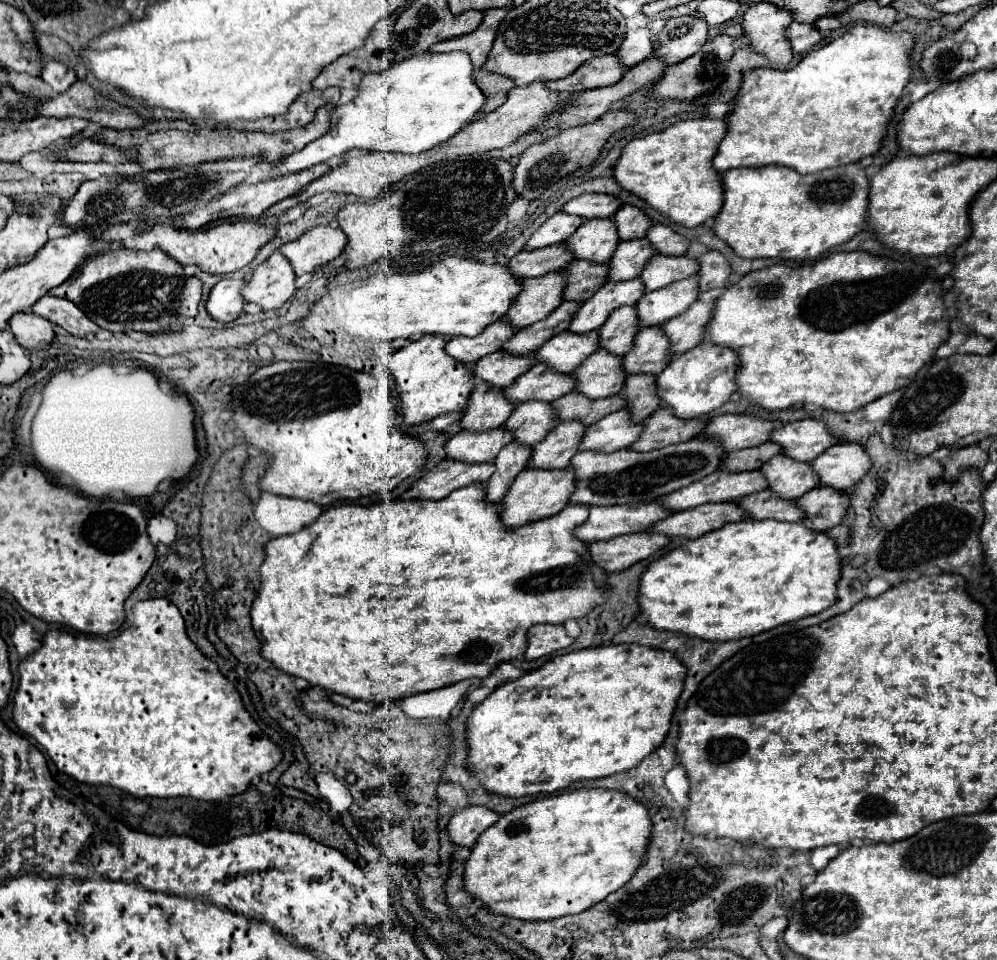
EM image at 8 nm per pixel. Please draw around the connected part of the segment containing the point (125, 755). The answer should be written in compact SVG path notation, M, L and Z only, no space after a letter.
M152 598L152 600L142 600L134 608L134 622L130 628L126 628L122 634L112 636L112 638L102 638L102 636L74 636L66 632L64 628L52 628L44 640L42 648L30 654L26 660L20 662L20 688L14 698L14 722L18 728L32 738L36 738L38 744L42 744L48 752L48 756L54 760L60 772L72 776L78 782L84 784L104 784L112 788L120 788L134 798L170 798L170 796L188 796L196 800L222 800L230 798L236 794L242 794L254 776L262 776L276 768L282 762L282 748L272 742L266 734L260 734L260 726L254 722L254 718L246 712L240 694L236 692L234 684L228 682L220 672L218 666L208 660L188 638L186 628L184 628L184 618L176 610L172 602L166 598Z

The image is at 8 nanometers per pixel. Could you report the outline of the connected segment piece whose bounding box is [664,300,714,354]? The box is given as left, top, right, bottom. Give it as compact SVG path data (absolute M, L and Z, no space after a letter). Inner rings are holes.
M696 300L684 314L664 322L664 332L670 338L674 354L692 350L704 340L704 326L712 316L712 304L714 302Z

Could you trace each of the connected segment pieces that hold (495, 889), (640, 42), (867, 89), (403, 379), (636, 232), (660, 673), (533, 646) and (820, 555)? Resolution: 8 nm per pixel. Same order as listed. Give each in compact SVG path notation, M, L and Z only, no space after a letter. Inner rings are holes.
M578 788L546 796L510 810L482 832L466 862L464 884L466 890L494 914L520 920L554 920L566 914L578 914L602 902L634 876L650 844L650 834L652 820L648 808L636 802L636 798L620 794L620 790Z
M648 28L628 30L620 50L616 50L616 56L620 56L620 64L624 68L632 68L644 58L648 58L652 54L652 42L654 34Z
M856 24L836 40L810 50L792 70L756 68L744 74L742 90L732 114L728 114L728 132L714 158L718 172L730 168L762 168L780 164L800 174L820 172L832 166L858 162L880 150L888 122L912 76L914 38L908 32L886 32L872 24Z
M422 336L414 340L406 348L394 352L392 360L388 362L388 370L396 378L400 398L402 398L402 412L406 424L422 424L430 422L436 416L464 410L464 402L468 402L468 394L472 394L474 378L468 364L452 360L444 350L444 338Z
M624 204L614 216L612 222L620 232L620 240L644 238L644 234L652 228L652 220L634 204Z
M612 644L612 646L582 648L576 652L554 656L544 666L520 676L516 682L502 684L496 692L492 692L484 702L480 702L474 708L474 714L468 720L468 732L466 732L466 740L468 740L468 748L470 748L470 754L468 754L470 772L480 776L486 790L500 794L500 796L520 798L526 794L554 794L558 790L568 788L572 782L578 782L578 780L594 780L594 778L604 778L604 776L612 776L616 772L630 770L664 742L664 738L670 730L672 714L674 714L678 698L682 694L682 688L684 688L684 664L670 650L660 650L660 648L650 648L650 646L644 648L640 644Z
M538 624L528 630L528 648L524 656L526 660L536 660L552 652L558 652L562 648L568 648L570 644L572 644L572 638L566 636L564 626Z
M732 522L720 530L708 532L684 546L674 548L660 560L652 562L638 594L648 624L658 630L682 632L702 640L740 640L774 626L818 614L836 602L836 582L840 580L840 556L836 542L822 532L808 530L802 522Z

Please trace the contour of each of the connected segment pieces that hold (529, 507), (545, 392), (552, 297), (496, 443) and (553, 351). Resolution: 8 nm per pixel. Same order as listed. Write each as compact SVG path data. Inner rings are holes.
M572 466L564 470L524 470L516 476L514 484L502 500L502 522L506 526L522 526L540 518L554 516L564 510L574 488L576 476L572 474Z
M536 364L504 392L510 402L526 402L532 398L542 402L554 402L556 398L572 392L574 386L576 382L572 382L572 374L552 374L548 366Z
M550 272L538 278L526 278L522 280L522 292L514 300L506 318L516 326L516 330L540 322L548 314L552 314L556 306L562 304L562 292L564 276L560 272Z
M504 426L496 430L484 430L480 434L472 434L468 430L460 430L446 444L446 454L454 460L462 462L492 462L504 444L512 442L512 434L504 430Z
M564 330L550 338L540 350L534 352L538 362L546 362L556 372L572 372L584 358L596 352L596 330L588 334L570 334Z

